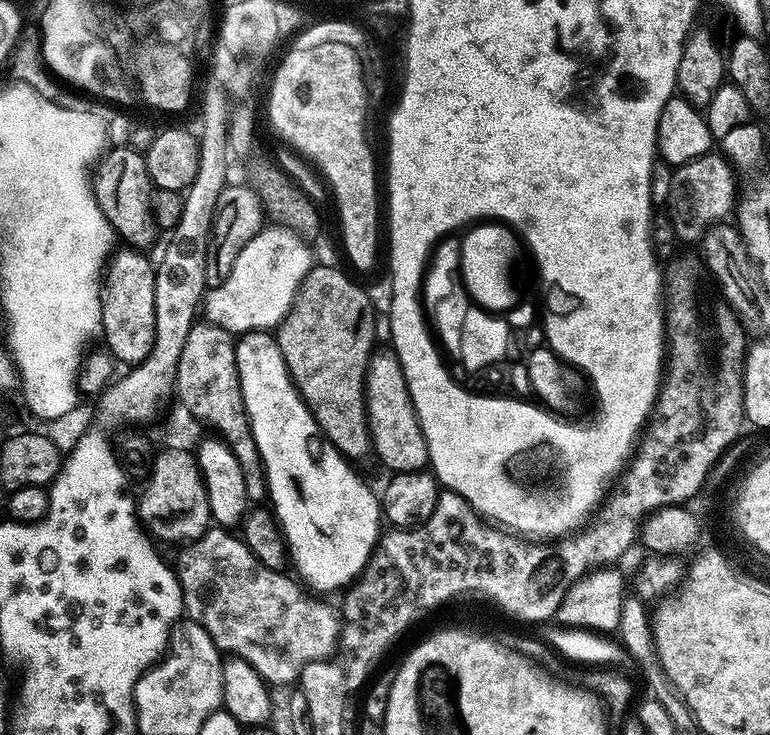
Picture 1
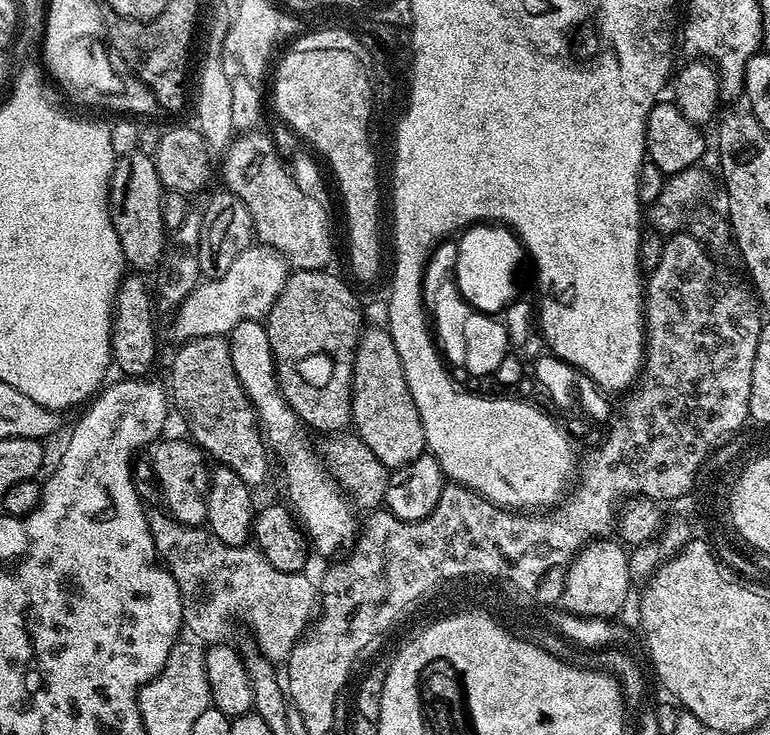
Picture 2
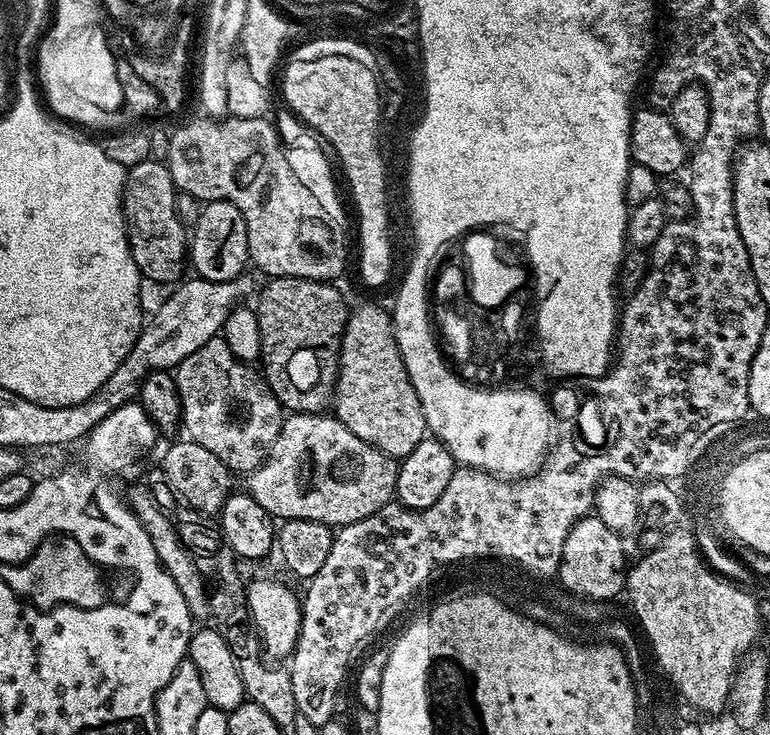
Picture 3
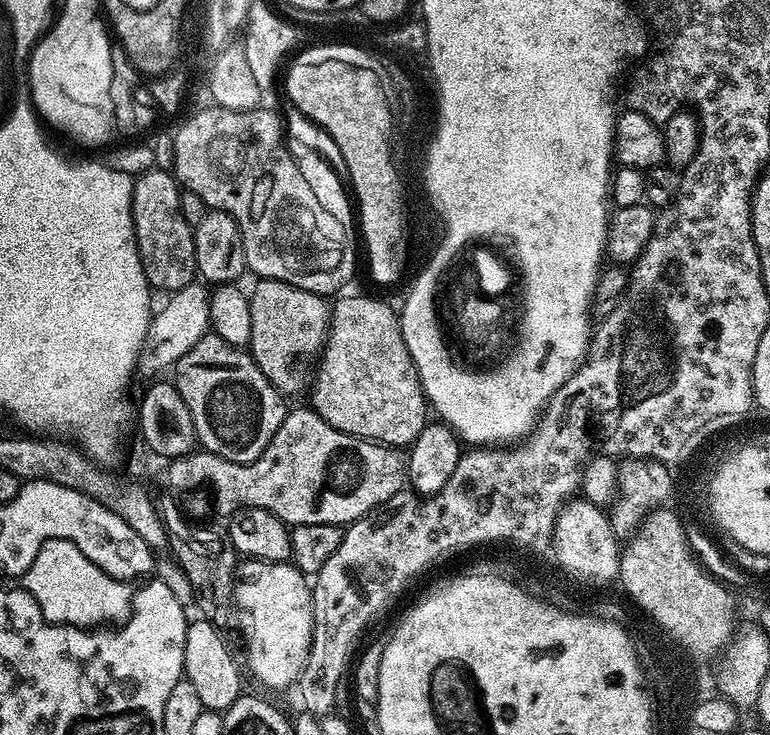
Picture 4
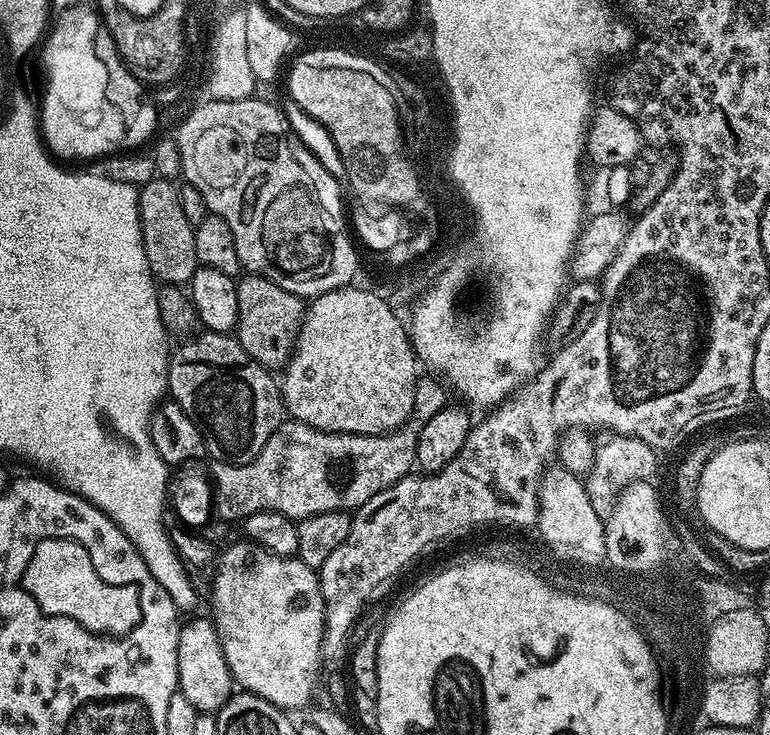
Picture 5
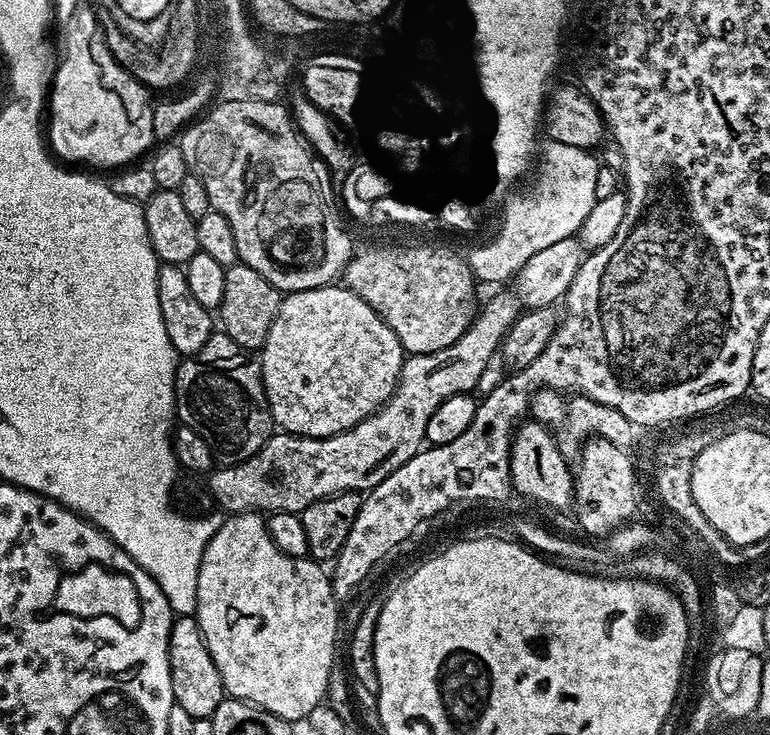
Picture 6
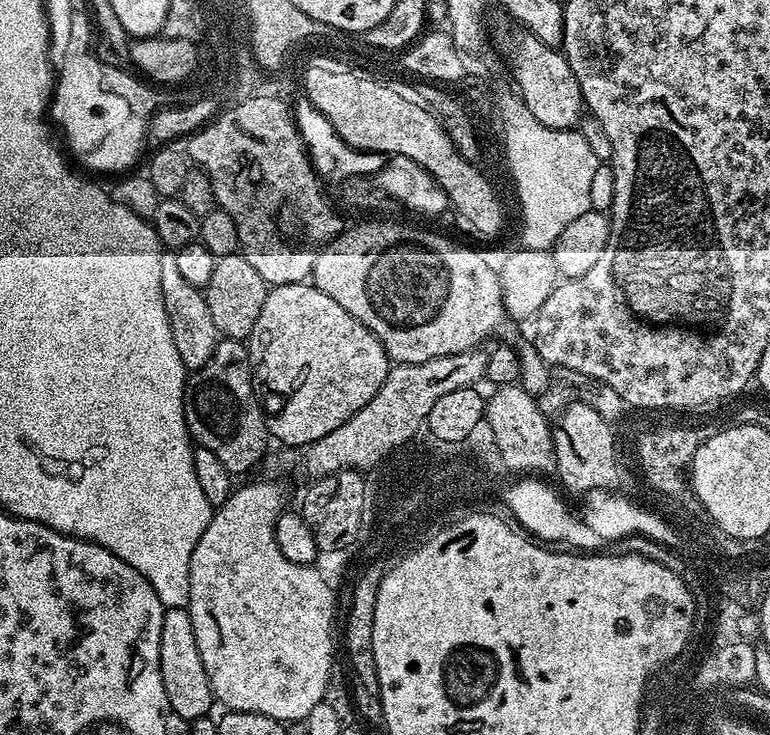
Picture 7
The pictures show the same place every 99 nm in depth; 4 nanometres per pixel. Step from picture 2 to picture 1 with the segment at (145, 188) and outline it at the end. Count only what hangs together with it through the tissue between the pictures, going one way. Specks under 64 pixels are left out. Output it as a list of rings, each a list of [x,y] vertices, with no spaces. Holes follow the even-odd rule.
[[[113,147],[101,155],[90,180],[102,214],[112,223],[112,231],[127,245],[137,250],[148,250],[156,240],[158,229],[151,212],[151,196],[154,189],[148,173],[148,161],[132,148]]]

